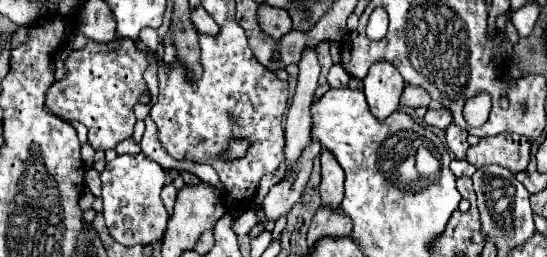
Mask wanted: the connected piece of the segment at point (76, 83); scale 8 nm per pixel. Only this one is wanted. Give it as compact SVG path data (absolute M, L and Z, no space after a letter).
M89 40L83 50L73 50L67 60L67 78L55 82L47 92L47 108L59 118L75 118L89 130L95 150L111 150L133 134L133 106L145 90L143 72L149 66L133 40L99 44Z

